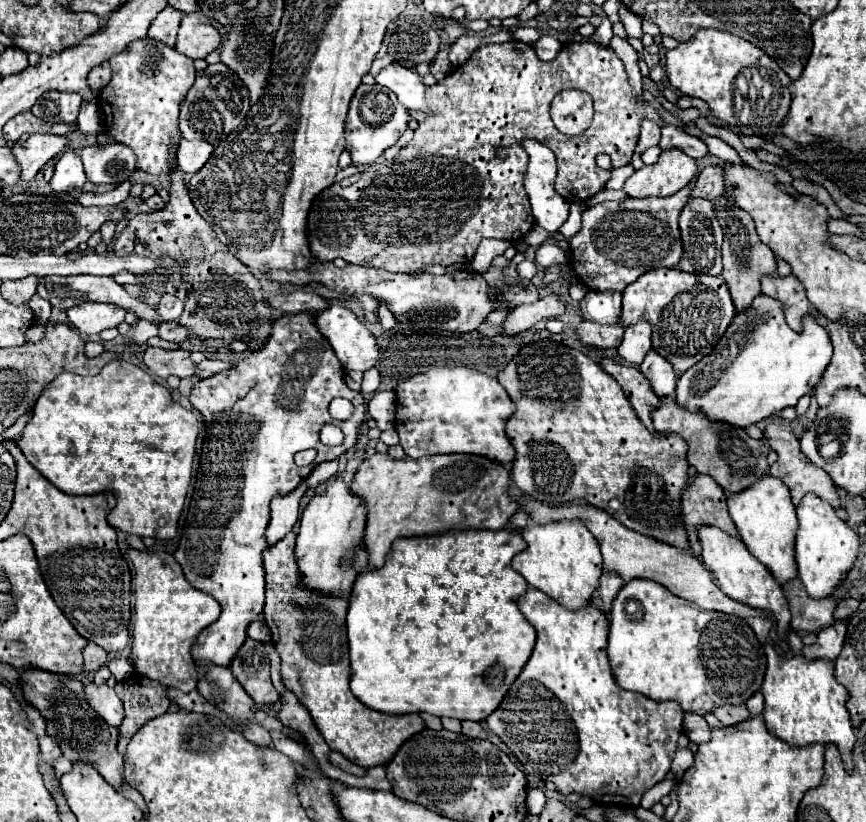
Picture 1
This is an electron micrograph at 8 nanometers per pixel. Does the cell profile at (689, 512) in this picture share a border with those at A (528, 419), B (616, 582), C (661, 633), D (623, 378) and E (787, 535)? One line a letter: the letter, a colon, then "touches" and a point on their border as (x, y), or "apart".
A: touches (680, 514)
B: apart
C: apart
D: apart
E: touches (731, 516)

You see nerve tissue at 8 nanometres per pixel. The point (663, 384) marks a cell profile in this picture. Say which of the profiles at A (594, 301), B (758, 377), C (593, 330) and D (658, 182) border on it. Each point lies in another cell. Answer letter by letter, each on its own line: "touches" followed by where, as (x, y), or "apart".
A: apart
B: touches (676, 385)
C: apart
D: apart

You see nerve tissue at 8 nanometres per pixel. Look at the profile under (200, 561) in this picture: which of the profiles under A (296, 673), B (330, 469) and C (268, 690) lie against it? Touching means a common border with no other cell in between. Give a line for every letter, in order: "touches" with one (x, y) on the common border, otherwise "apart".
A: touches (264, 581)
B: touches (318, 464)
C: touches (237, 651)

